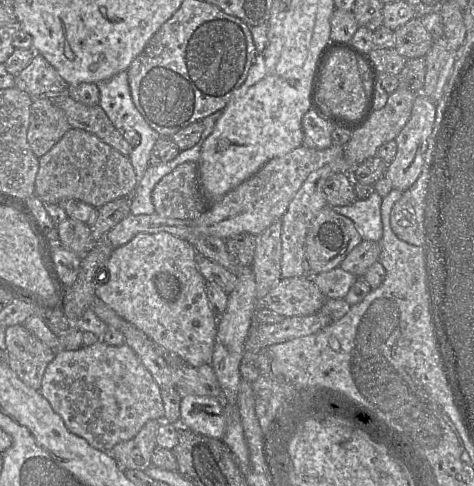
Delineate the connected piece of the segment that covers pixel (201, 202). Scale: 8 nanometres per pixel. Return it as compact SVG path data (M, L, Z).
M185 162L165 175L152 191L155 213L164 218L195 220L209 208L199 179L198 163Z

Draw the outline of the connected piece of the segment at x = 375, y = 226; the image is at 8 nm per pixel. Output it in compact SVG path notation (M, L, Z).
M375 191L364 200L356 200L349 206L331 207L354 223L362 240L379 242L382 238L381 222L382 197Z

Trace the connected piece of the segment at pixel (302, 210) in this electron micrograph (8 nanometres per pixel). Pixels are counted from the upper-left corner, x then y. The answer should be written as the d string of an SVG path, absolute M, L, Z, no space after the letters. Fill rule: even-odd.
M344 158L337 159L309 174L300 189L291 200L285 214L281 218L281 276L282 278L312 277L305 256L305 242L308 229L318 214L327 205L323 187L325 181L336 173L349 173L355 166L350 166Z

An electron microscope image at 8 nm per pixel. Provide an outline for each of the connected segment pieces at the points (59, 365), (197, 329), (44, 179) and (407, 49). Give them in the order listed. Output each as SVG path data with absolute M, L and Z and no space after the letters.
M99 341L75 351L56 353L44 373L40 393L61 416L70 432L84 438L91 446L103 452L110 452L116 444L135 437L148 421L164 420L161 388L126 343L112 346Z
M139 233L128 243L113 250L105 268L107 278L96 287L97 300L134 324L156 346L175 354L192 367L211 364L218 324L207 298L206 280L197 267L197 256L188 241L172 234Z
M70 129L60 141L39 158L34 195L43 203L78 200L95 208L126 197L137 185L134 168L127 156L80 129Z
M416 16L394 30L394 48L406 59L425 57L433 40L421 16Z

